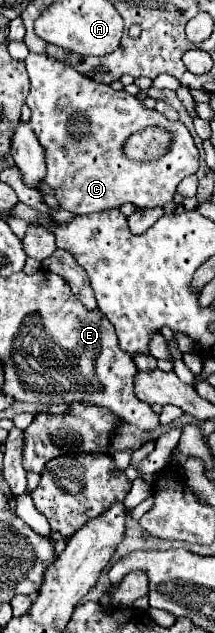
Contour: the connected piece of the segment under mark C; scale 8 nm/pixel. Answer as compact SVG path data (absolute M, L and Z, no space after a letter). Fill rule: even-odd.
M28 54L26 70L30 76L30 94L26 98L28 108L32 108L30 126L46 152L46 166L48 174L44 182L56 192L56 198L64 210L74 214L92 214L104 212L110 208L120 208L122 204L130 202L140 208L156 208L170 202L176 194L176 186L190 174L198 170L198 148L182 122L170 122L160 112L148 110L136 96L128 94L126 90L116 92L106 84L98 84L88 76L74 70L70 64L64 64L46 54ZM148 126L164 128L172 134L170 148L160 160L130 160L122 154L122 144L136 132L142 132Z

